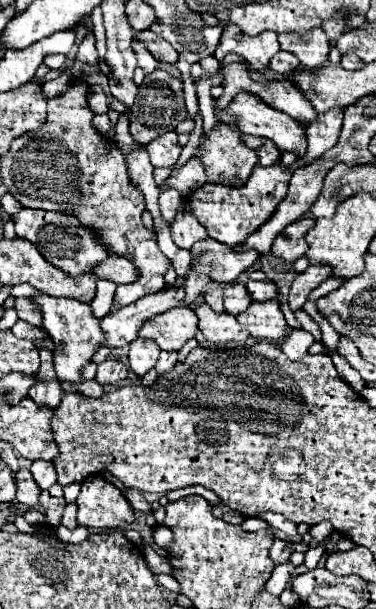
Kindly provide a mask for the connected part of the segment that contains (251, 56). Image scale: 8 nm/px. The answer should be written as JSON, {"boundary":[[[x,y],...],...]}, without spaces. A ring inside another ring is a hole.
{"boundary":[[[226,24],[222,38],[218,42],[218,50],[214,56],[222,60],[226,54],[234,52],[246,60],[246,64],[254,70],[266,70],[272,56],[280,50],[278,46],[278,34],[274,32],[262,32],[258,36],[248,36],[238,30],[234,24]]]}

